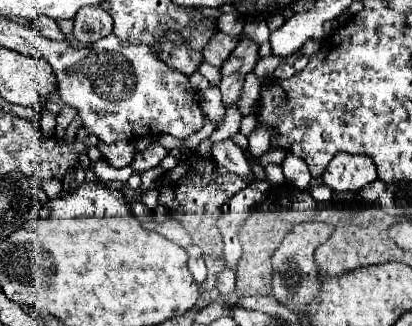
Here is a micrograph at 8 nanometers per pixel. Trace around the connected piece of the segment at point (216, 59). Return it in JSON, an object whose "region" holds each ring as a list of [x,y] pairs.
{"region":[[[218,31],[202,51],[204,61],[214,65],[214,67],[222,67],[222,63],[226,61],[226,57],[230,57],[230,53],[236,49],[236,45],[238,45],[238,37],[224,35]]]}

